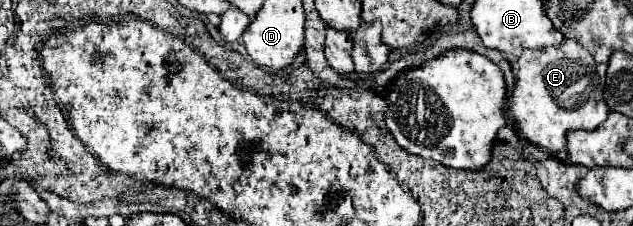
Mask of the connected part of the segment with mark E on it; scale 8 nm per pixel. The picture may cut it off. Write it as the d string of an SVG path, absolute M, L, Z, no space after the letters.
M564 40L560 48L544 48L544 52L522 52L518 58L516 88L508 96L508 118L514 120L524 140L556 154L566 148L566 134L570 130L596 130L608 118L604 80L606 64L598 64L574 40Z

